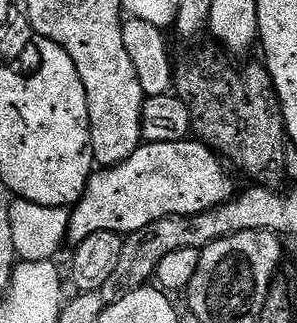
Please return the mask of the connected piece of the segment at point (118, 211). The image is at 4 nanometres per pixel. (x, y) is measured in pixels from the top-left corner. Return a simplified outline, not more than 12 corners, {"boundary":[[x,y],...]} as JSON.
{"boundary":[[198,139],[140,144],[87,178],[66,240],[126,235],[233,196]]}

